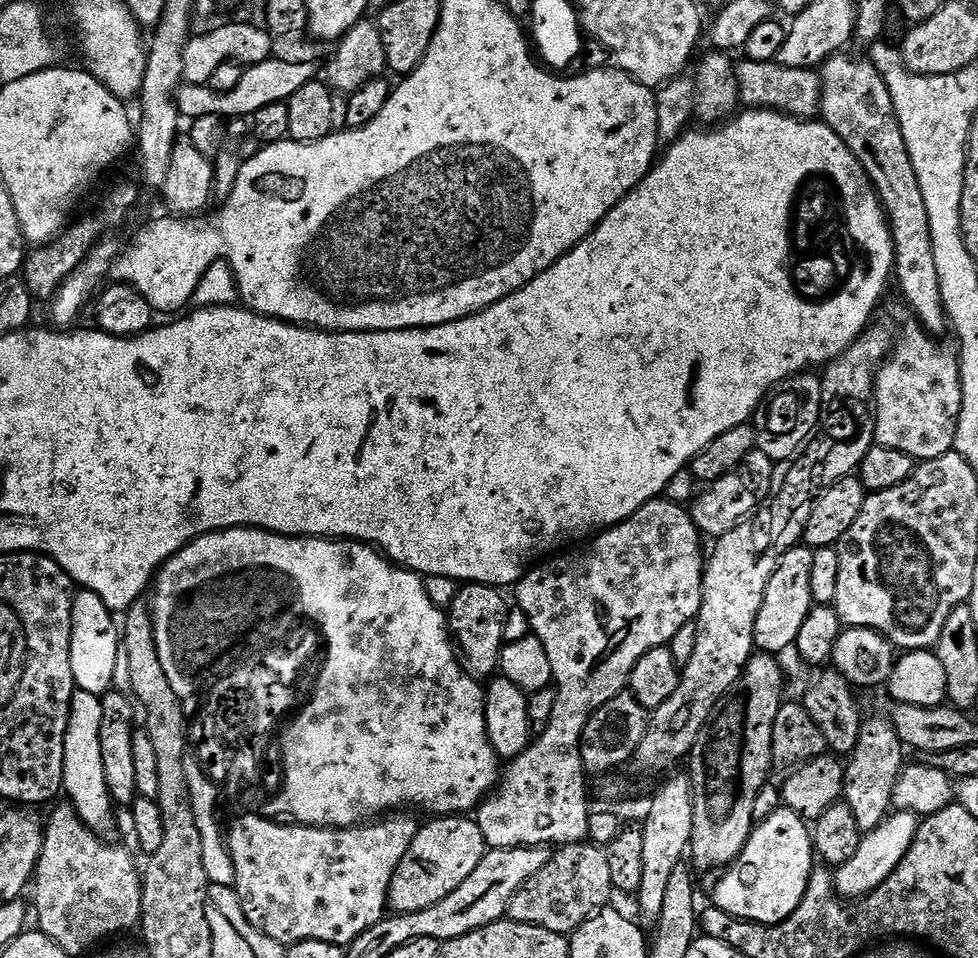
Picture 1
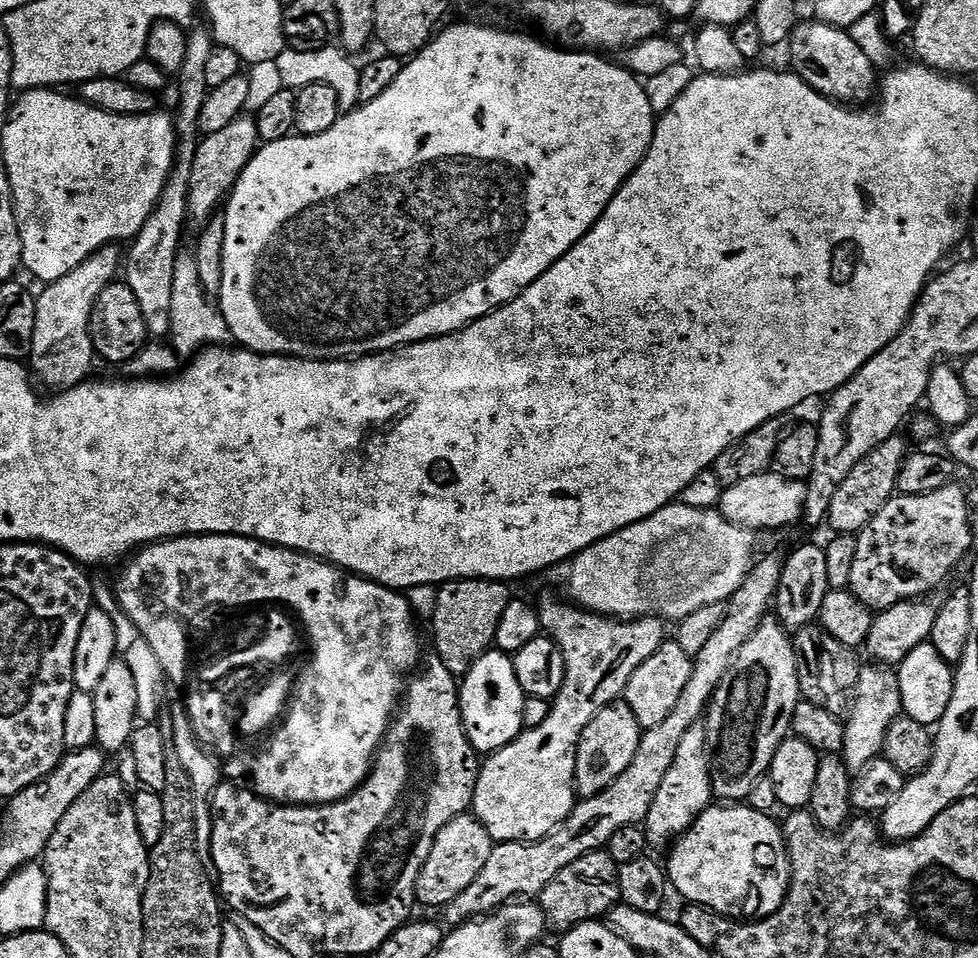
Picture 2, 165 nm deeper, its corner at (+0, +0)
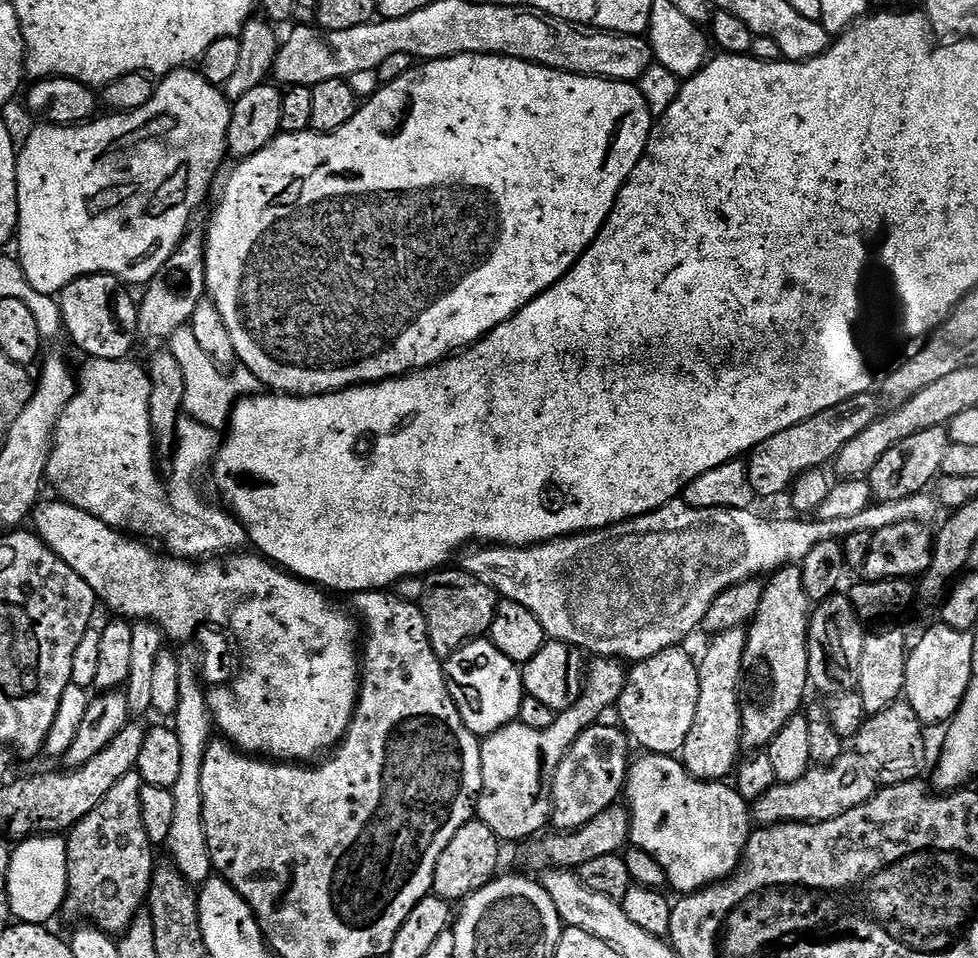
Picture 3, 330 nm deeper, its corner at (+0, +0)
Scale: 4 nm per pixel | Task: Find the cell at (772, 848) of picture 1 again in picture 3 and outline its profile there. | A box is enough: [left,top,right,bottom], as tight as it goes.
[626,754,754,894]

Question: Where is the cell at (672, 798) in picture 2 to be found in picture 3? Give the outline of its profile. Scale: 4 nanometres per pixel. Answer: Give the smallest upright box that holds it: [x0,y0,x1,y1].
[682,628,748,781]

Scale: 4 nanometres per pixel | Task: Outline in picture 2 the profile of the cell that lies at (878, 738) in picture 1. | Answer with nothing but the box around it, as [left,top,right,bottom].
[842,662,902,773]

